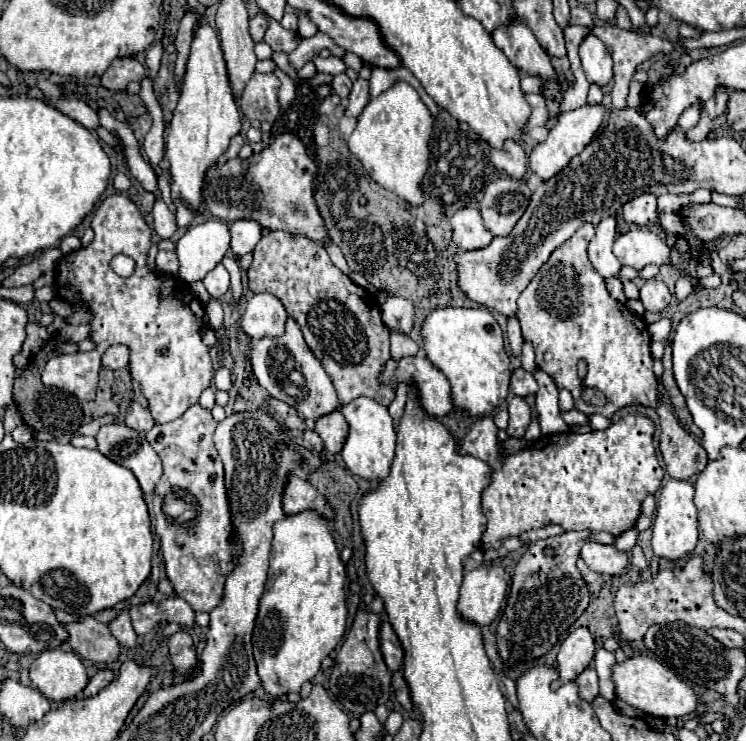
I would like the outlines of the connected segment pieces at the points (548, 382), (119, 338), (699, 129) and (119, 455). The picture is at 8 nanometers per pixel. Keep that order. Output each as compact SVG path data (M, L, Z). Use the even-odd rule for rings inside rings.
M536 370L534 378L538 382L538 392L536 392L536 408L538 408L538 420L542 434L560 434L568 432L570 426L560 418L560 408L558 408L558 386L554 378L544 372Z
M126 192L108 196L96 208L92 230L96 236L88 246L58 260L54 288L56 298L66 304L87 304L92 314L89 324L93 329L90 339L95 344L94 350L48 360L42 372L42 382L70 392L78 400L94 400L102 354L113 344L126 344L130 348L130 378L140 384L140 392L150 404L152 418L160 424L176 420L198 402L214 376L214 364L210 358L212 348L202 342L204 306L194 296L188 282L180 280L178 286L176 276L148 268L146 260L152 244L152 228ZM116 254L134 258L136 270L130 278L116 276L110 268L110 260Z
M702 112L700 122L696 124L696 128L692 128L692 130L688 132L688 138L690 138L690 140L704 140L712 128L714 128L714 122L708 118L706 112Z
M106 424L96 434L98 450L120 466L130 468L144 494L152 494L156 482L162 476L162 464L142 432L128 428L126 424Z

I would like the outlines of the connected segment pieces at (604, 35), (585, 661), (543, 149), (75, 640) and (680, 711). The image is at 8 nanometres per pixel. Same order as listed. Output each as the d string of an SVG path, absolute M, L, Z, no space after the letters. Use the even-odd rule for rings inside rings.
M594 26L592 34L598 36L606 44L606 48L610 50L610 54L614 58L614 86L612 86L612 92L610 92L614 108L626 108L628 84L630 84L630 78L632 78L634 70L638 68L638 64L650 60L658 52L672 52L674 50L674 44L666 38L660 38L660 36L654 36L654 34L638 34L638 32L632 32L632 30L622 30L618 26Z
M576 628L574 632L570 632L558 650L556 658L558 680L552 682L552 688L572 682L582 670L586 670L594 658L594 650L596 650L594 638L588 632L588 628Z
M582 106L570 112L560 114L556 126L550 130L548 138L544 142L540 142L532 154L530 154L530 170L532 174L536 174L540 180L550 180L556 172L560 172L576 154L580 154L584 150L584 146L592 140L594 132L600 128L600 122L604 118L604 106Z
M86 616L84 622L64 624L64 628L70 634L68 644L78 656L96 664L112 664L118 660L120 644L106 624Z
M632 656L622 664L616 662L612 666L612 682L614 682L616 696L620 700L658 718L688 716L690 712L696 710L698 704L698 696L694 694L694 690L688 684L684 684L674 672L666 670L658 660L650 656Z

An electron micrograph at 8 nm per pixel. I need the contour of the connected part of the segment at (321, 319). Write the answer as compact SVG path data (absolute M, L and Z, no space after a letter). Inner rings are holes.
M282 230L266 232L254 248L254 260L248 270L248 288L254 294L274 294L284 304L286 312L298 322L306 344L332 378L340 404L348 404L358 396L368 396L384 406L394 400L394 390L388 384L378 382L378 372L390 358L388 328L380 318L380 304L372 292L356 286L344 272L340 272L322 246L312 244L306 236L294 236Z

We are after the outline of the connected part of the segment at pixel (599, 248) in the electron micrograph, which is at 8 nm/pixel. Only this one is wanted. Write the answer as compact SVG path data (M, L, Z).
M608 216L596 226L596 234L588 244L588 260L602 278L616 276L618 270L622 268L622 264L612 254L614 236L616 236L616 216Z

